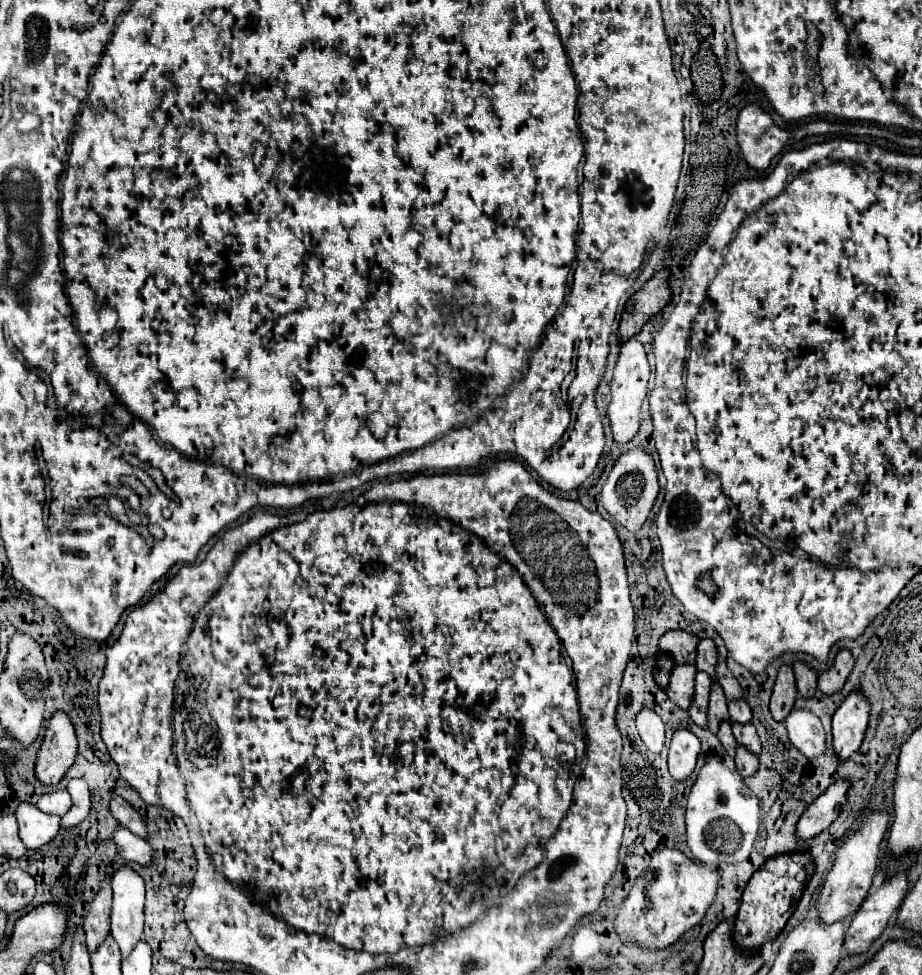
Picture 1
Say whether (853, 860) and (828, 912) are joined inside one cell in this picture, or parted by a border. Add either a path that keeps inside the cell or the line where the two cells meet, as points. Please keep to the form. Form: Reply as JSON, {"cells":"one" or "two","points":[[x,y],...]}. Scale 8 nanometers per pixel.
{"cells":"one","points":[[853,868]]}

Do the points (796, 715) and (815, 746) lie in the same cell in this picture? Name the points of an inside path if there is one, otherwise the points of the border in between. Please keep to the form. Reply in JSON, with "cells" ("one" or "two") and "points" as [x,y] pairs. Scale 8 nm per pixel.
{"cells":"one","points":[[817,743]]}

